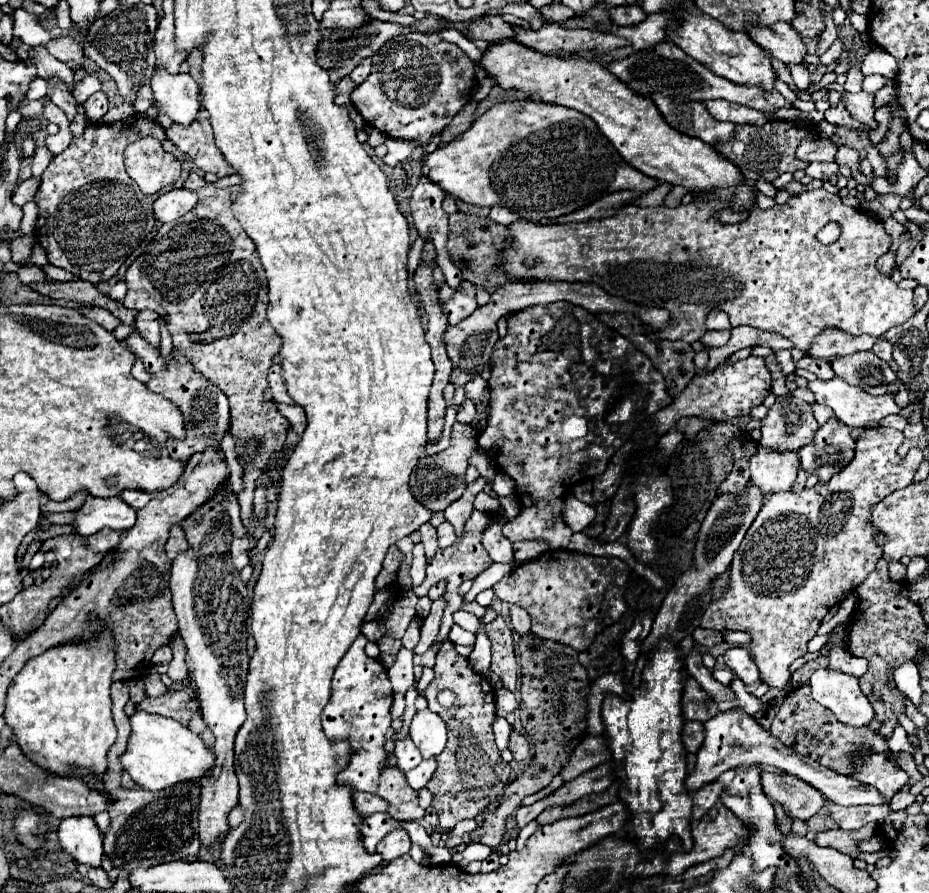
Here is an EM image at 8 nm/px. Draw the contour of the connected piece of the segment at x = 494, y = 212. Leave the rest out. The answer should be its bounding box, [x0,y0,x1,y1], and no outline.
[490,206,520,226]

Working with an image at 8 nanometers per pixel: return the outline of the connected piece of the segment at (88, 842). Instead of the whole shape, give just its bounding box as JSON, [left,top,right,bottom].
[58,816,102,866]

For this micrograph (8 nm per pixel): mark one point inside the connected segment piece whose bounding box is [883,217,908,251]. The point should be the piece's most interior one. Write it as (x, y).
(893, 228)

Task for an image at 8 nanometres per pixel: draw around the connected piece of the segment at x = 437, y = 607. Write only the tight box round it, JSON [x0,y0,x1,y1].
[414,598,444,654]

